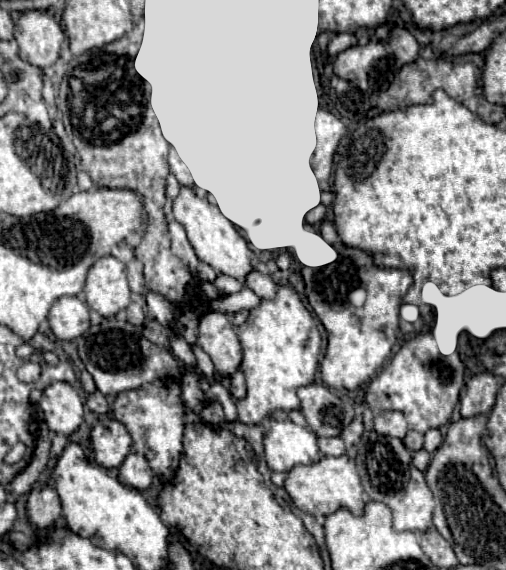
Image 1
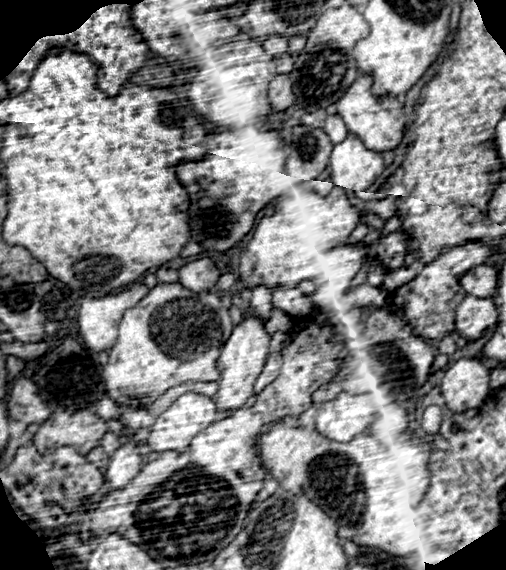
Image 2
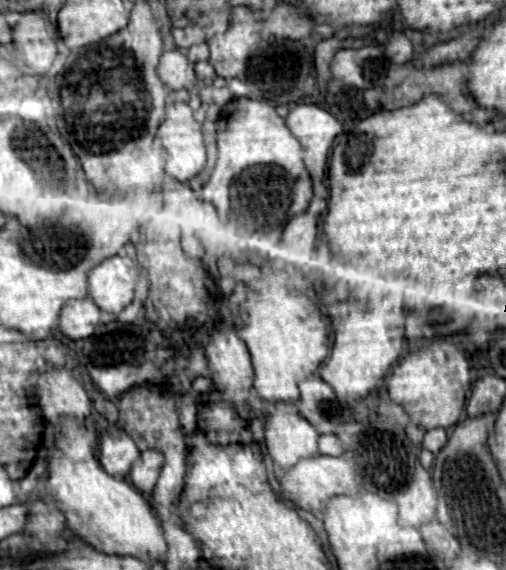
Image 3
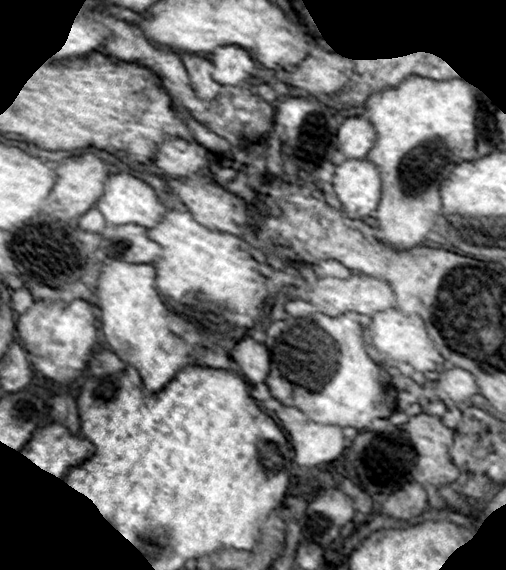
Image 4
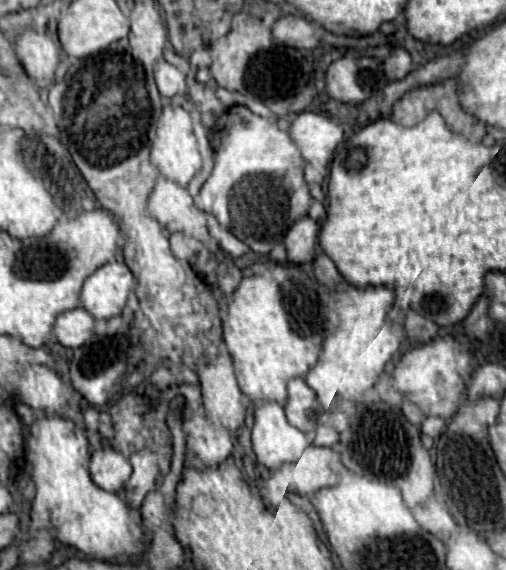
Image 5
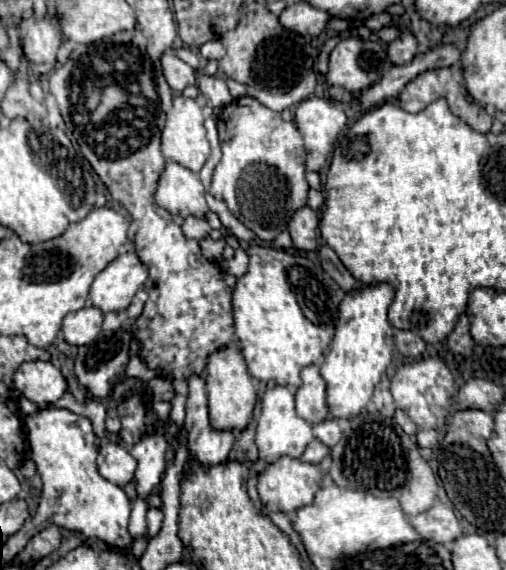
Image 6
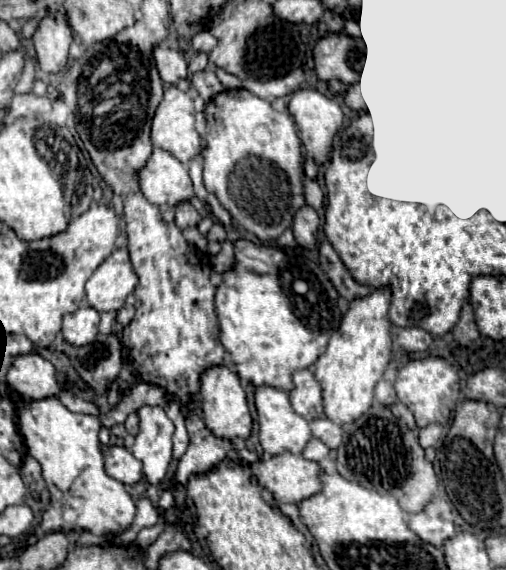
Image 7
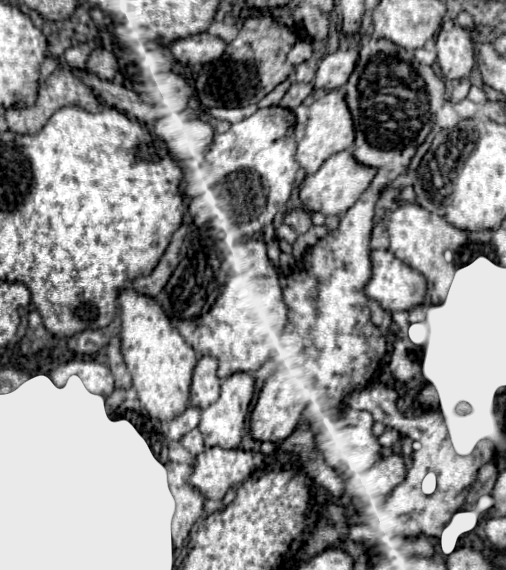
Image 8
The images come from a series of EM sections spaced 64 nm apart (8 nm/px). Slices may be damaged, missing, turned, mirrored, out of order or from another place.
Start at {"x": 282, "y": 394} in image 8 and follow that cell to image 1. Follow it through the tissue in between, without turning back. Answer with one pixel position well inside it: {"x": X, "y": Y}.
{"x": 217, "y": 336}

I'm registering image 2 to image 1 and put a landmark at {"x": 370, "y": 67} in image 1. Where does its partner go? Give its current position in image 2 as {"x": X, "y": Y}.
{"x": 19, "y": 310}

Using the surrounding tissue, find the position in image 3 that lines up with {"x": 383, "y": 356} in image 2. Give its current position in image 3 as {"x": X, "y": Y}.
{"x": 132, "y": 351}

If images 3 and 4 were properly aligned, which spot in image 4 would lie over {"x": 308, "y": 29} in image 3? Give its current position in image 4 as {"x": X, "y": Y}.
{"x": 390, "y": 509}

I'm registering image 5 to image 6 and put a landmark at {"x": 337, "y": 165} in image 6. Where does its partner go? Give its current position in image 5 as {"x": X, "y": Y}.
{"x": 337, "y": 174}

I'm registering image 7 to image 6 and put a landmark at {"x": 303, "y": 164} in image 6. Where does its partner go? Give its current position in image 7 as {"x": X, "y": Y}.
{"x": 303, "y": 160}

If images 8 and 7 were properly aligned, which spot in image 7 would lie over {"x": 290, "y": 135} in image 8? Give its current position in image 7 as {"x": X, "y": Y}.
{"x": 207, "y": 122}

